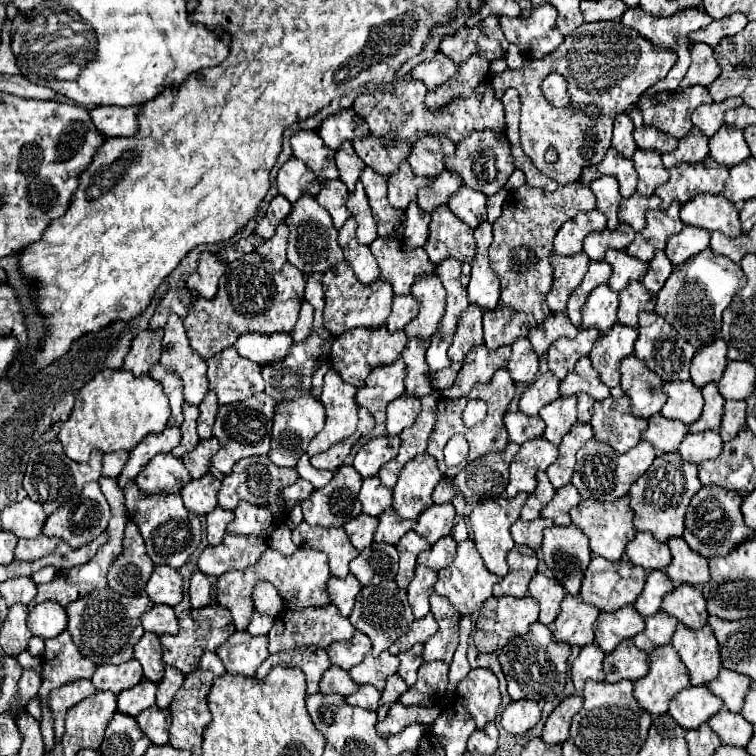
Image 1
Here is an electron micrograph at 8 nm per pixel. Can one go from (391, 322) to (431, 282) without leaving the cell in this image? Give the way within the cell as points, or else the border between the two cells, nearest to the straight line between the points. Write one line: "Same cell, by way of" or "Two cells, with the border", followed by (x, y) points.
Two cells, with the border (403, 330), (410, 321), (416, 318), (419, 311), (418, 301), (410, 294)

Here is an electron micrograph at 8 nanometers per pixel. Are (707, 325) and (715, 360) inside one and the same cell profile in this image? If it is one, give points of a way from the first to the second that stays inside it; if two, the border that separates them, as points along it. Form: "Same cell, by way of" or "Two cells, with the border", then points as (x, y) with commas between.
Two cells, with the border (695, 352), (698, 352), (700, 349), (703, 349), (708, 345), (711, 345), (716, 339), (719, 339), (720, 337)

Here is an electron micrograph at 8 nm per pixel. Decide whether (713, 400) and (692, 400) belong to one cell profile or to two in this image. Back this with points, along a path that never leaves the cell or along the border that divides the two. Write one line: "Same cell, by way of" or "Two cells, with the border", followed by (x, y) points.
Two cells, with the border (688, 427), (692, 425), (692, 423), (695, 423), (702, 414), (704, 400), (701, 388)

